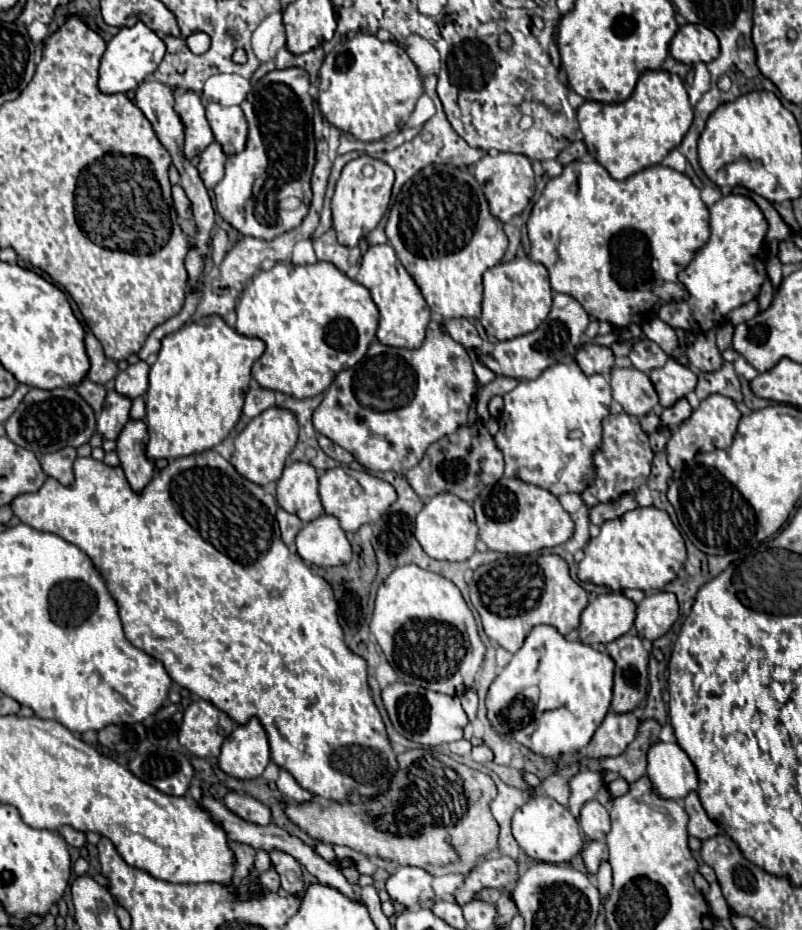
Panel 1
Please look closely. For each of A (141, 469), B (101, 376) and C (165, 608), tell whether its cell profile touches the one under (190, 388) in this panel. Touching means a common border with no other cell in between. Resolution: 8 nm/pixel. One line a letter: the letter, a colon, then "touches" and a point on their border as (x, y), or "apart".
A: touches (147, 442)
B: apart
C: touches (192, 454)

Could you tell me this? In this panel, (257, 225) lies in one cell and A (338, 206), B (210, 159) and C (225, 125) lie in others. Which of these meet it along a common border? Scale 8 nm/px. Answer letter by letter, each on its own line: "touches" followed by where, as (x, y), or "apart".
A: apart
B: touches (223, 174)
C: touches (247, 136)

